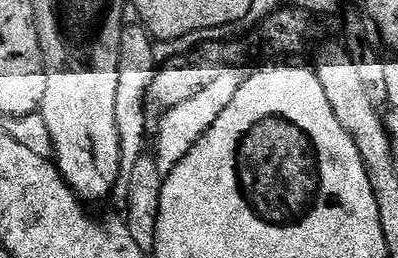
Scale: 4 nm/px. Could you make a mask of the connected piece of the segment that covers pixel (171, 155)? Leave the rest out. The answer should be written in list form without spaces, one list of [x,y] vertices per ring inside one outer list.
[[[228,67],[222,73],[218,73],[218,77],[214,77],[214,81],[210,81],[210,85],[206,85],[206,89],[201,89],[195,97],[190,97],[190,101],[186,101],[182,105],[174,105],[165,111],[152,104],[145,106],[142,127],[146,136],[156,136],[154,158],[160,171],[163,173],[172,171],[182,161],[184,154],[203,137],[206,129],[210,129],[210,125],[214,125],[214,121],[218,121],[222,109],[226,109],[226,105],[230,105],[234,93],[238,93],[238,89],[244,84],[246,75],[245,72],[242,72],[240,67]]]

